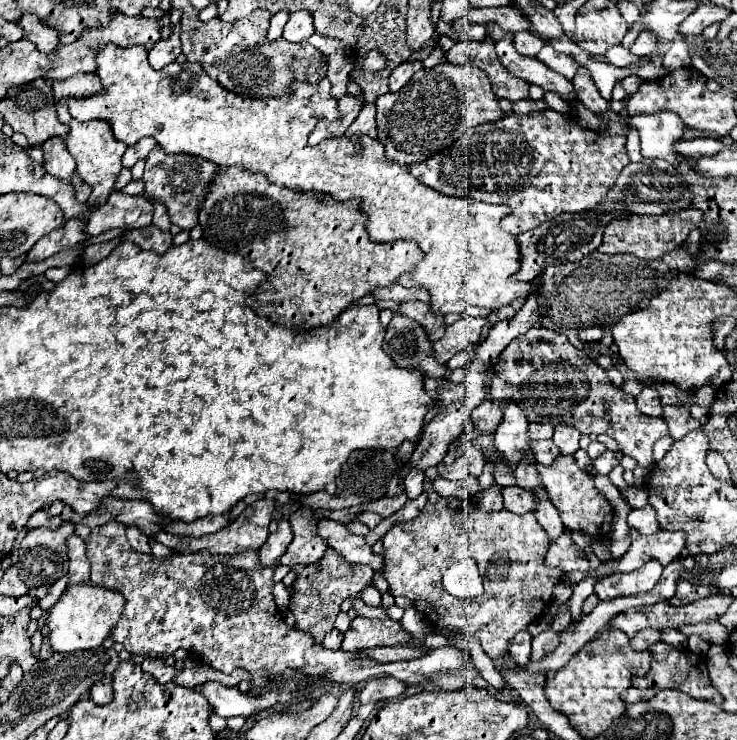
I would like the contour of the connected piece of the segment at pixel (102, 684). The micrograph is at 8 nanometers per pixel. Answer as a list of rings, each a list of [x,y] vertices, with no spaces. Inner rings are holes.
[[[112,676],[100,678],[96,684],[88,688],[88,692],[90,692],[90,700],[96,704],[112,702]]]

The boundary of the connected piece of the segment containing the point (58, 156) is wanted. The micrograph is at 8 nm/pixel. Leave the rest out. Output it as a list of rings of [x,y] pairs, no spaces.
[[[58,136],[56,138],[48,138],[44,142],[42,150],[44,150],[44,158],[46,158],[46,162],[44,162],[46,172],[56,176],[56,178],[60,178],[60,180],[64,180],[64,182],[70,180],[74,170],[76,170],[76,162],[70,156],[70,152],[66,150],[64,140],[58,138]]]

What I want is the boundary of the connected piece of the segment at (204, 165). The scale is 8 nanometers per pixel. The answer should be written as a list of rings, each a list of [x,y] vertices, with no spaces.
[[[154,146],[146,158],[146,170],[144,170],[144,182],[146,192],[144,196],[150,200],[160,200],[166,204],[168,214],[174,224],[178,224],[182,230],[192,230],[198,224],[198,208],[204,198],[206,186],[212,182],[216,172],[216,166],[204,158],[190,156],[190,154],[166,154],[162,146]]]

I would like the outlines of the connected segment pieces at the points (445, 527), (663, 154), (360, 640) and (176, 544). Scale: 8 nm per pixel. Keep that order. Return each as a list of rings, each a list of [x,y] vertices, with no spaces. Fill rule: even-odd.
[[[432,478],[424,480],[424,490],[429,490],[429,494],[420,516],[394,524],[382,538],[386,550],[384,578],[390,584],[390,592],[410,598],[434,630],[446,626],[458,634],[470,632],[480,640],[484,652],[498,660],[508,652],[514,634],[526,630],[552,604],[552,588],[564,574],[544,564],[550,540],[534,514],[518,516],[504,508],[500,512],[486,512],[458,498],[442,498],[432,490],[432,482]],[[464,558],[476,560],[484,580],[484,594],[470,600],[450,596],[442,588],[444,570]]]
[[[670,110],[638,114],[632,116],[628,124],[638,130],[640,152],[644,158],[664,158],[674,168],[686,160],[684,154],[674,150],[674,144],[684,140],[684,122],[678,114],[672,114]]]
[[[356,616],[344,636],[342,648],[348,652],[356,652],[376,646],[398,646],[410,642],[412,636],[406,630],[402,630],[400,622],[396,620],[370,620]]]
[[[260,498],[254,500],[252,504],[246,506],[246,510],[224,530],[216,532],[216,534],[206,534],[200,538],[192,538],[192,536],[174,536],[170,532],[160,532],[154,538],[158,542],[162,542],[164,546],[168,546],[172,552],[198,552],[198,550],[208,550],[210,554],[236,554],[236,552],[244,552],[248,548],[260,548],[266,538],[268,538],[268,526],[272,522],[272,514],[274,514],[274,500],[270,498]]]

